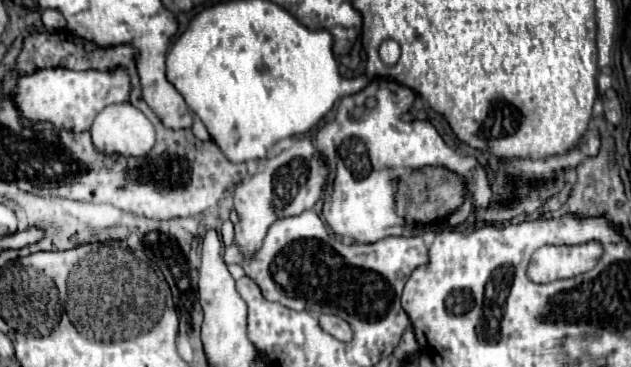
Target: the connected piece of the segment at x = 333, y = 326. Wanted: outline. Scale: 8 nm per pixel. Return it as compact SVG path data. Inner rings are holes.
M322 314L322 316L318 316L318 322L320 322L320 328L324 332L328 332L330 336L334 336L336 340L340 340L340 342L350 342L352 340L352 330L350 330L346 320L342 320L338 316L332 316L332 314Z

